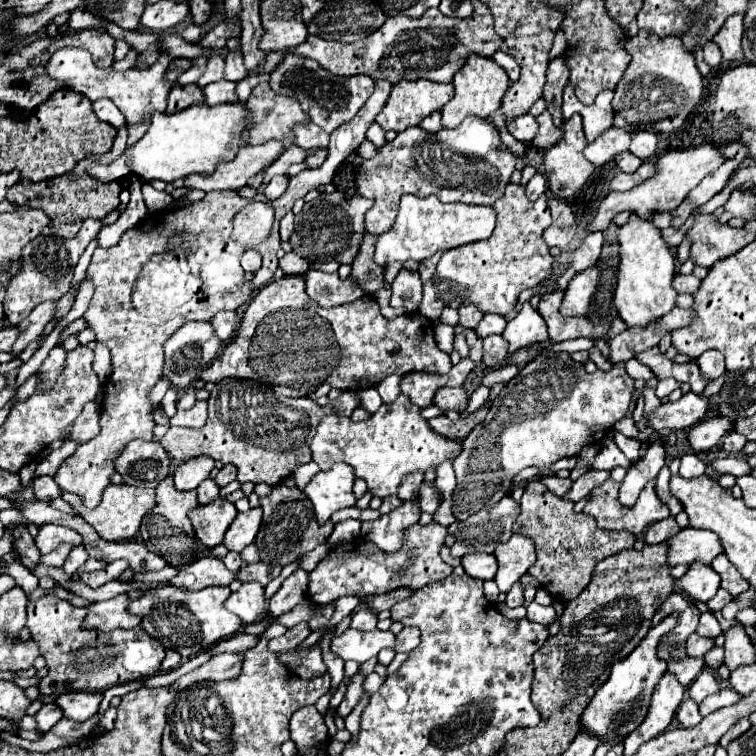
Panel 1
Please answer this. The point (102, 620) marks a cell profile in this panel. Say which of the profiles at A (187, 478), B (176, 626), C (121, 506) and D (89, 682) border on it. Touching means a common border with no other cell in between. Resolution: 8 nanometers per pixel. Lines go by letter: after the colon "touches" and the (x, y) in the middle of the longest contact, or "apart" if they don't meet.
A: apart
B: touches (133, 612)
C: apart
D: touches (104, 631)

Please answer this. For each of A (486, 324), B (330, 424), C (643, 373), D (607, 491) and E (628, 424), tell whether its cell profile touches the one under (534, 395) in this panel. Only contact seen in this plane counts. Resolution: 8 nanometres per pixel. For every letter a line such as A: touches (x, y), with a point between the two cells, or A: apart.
A: apart
B: touches (460, 451)
C: touches (627, 372)
D: apart
E: touches (618, 420)

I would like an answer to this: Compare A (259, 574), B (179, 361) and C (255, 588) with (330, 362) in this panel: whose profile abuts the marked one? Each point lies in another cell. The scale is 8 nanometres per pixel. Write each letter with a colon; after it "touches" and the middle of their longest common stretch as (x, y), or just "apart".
A: apart
B: touches (211, 360)
C: apart

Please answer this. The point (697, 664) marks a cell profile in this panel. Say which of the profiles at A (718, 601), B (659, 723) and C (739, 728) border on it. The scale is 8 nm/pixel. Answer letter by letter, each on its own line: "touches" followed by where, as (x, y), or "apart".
A: apart
B: touches (677, 678)
C: apart

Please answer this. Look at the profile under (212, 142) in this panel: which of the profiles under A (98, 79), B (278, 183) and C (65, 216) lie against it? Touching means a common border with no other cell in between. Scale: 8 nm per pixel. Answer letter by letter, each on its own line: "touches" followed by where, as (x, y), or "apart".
A: touches (147, 127)
B: apart
C: touches (98, 178)

